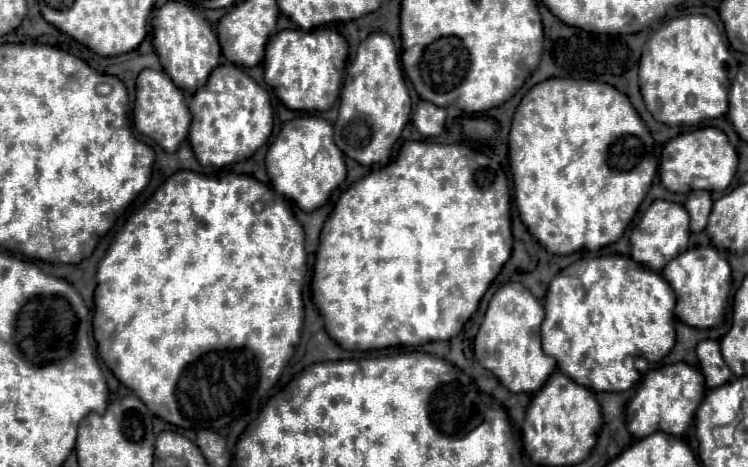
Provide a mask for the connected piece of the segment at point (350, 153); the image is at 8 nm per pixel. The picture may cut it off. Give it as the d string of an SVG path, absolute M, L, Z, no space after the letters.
M370 34L360 46L356 60L346 72L340 114L334 122L336 146L352 160L372 166L388 164L392 148L410 120L412 102L404 82L398 50L388 34Z

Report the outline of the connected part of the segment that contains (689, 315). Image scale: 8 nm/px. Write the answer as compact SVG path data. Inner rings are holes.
M696 246L690 248L678 258L670 260L662 270L662 276L670 282L672 290L678 294L676 316L694 328L712 328L724 320L728 308L728 296L732 286L730 264L724 254L714 246Z

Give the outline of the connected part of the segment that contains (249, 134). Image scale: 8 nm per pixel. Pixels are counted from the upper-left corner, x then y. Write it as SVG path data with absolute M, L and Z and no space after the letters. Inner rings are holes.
M234 64L212 70L206 86L196 90L192 102L190 146L202 166L228 166L250 158L272 134L272 106L268 92Z

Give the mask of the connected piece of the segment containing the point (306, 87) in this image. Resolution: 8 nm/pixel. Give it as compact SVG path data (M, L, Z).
M318 27L312 32L306 30L282 30L274 34L266 46L266 60L264 60L264 82L276 92L276 96L290 108L290 110L316 110L324 112L334 106L338 100L344 79L348 59L348 44L344 36L329 27Z

